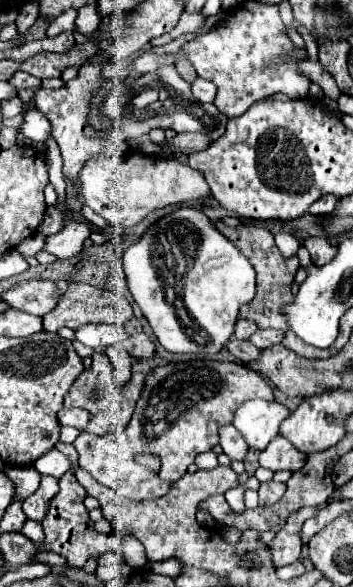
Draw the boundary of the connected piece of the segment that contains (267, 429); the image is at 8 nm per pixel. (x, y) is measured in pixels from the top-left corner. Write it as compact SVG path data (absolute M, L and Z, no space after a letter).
M247 400L235 412L233 426L243 434L251 448L263 450L279 434L279 426L289 414L291 410L279 402Z

